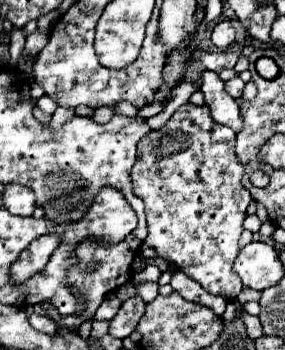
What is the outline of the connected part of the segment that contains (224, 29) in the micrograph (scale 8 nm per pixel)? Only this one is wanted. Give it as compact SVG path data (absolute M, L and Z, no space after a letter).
M223 20L219 22L213 32L211 32L211 42L217 46L217 48L227 48L235 42L235 26L231 20Z

